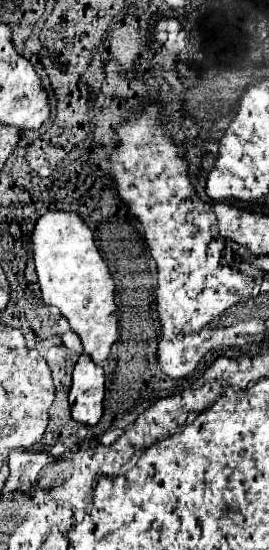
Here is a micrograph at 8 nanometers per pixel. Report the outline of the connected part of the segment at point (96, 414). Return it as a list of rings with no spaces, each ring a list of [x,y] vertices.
[[[81,354],[73,370],[73,384],[69,390],[69,406],[73,420],[95,426],[103,416],[105,374],[99,364],[93,364],[87,354]]]

